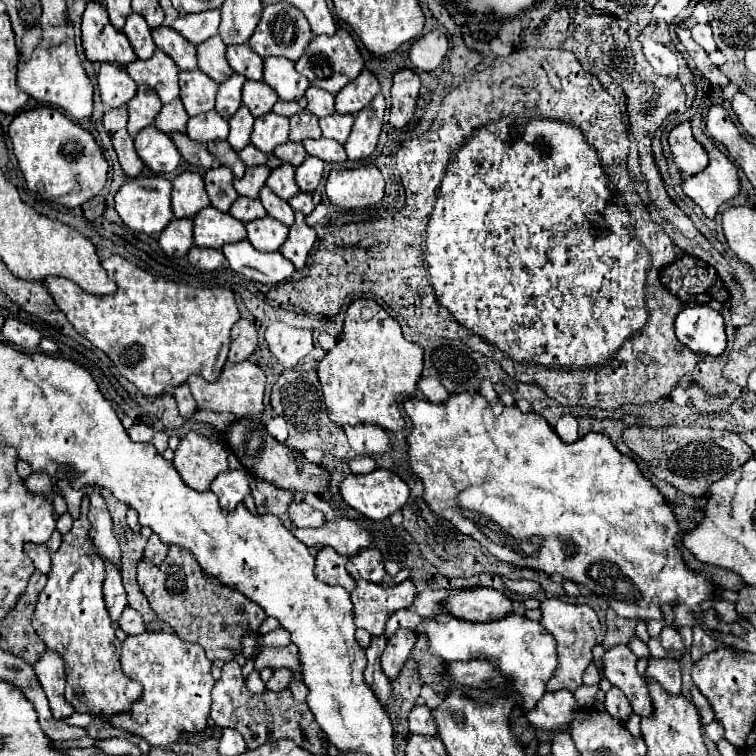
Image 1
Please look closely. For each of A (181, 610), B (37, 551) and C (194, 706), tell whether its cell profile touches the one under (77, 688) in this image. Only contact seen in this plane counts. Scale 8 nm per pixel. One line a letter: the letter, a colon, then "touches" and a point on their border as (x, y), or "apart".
A: apart
B: touches (53, 553)
C: touches (130, 704)

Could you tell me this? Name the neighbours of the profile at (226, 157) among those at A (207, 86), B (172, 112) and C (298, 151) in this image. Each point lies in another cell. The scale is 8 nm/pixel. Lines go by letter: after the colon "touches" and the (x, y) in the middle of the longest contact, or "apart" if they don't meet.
A: apart
B: apart
C: apart

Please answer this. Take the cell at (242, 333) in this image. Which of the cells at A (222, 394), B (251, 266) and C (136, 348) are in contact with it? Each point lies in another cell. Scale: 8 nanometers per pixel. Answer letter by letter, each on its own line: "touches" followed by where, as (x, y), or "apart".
A: touches (239, 362)
B: apart
C: touches (230, 339)

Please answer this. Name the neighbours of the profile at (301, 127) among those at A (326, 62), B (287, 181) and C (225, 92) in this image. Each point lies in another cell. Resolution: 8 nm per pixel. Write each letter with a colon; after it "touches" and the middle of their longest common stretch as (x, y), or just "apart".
A: apart
B: apart
C: apart

